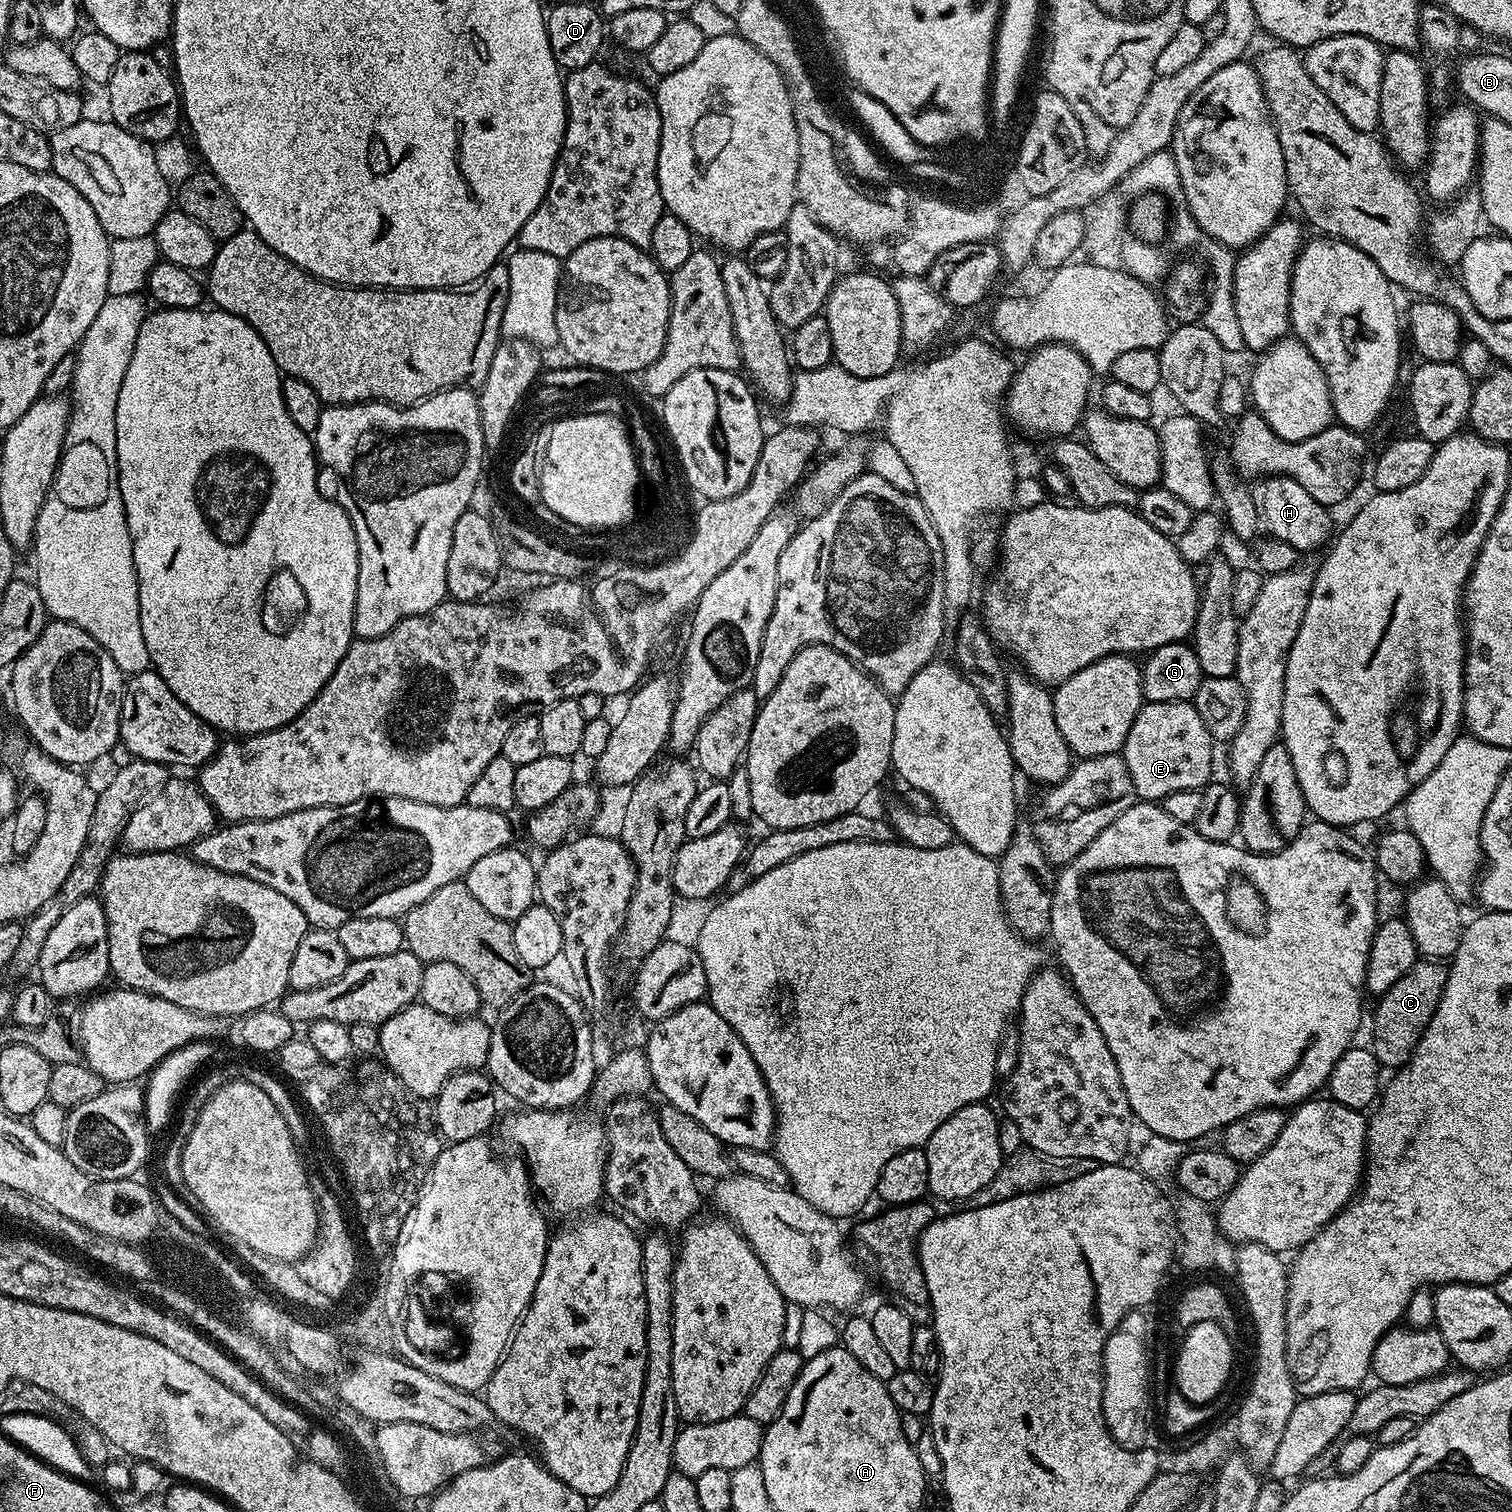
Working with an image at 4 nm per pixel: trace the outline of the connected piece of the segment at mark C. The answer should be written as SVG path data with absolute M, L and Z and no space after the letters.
M1420 958L1417 959L1414 966L1410 966L1410 970L1406 970L1406 974L1402 974L1402 978L1398 978L1398 982L1394 982L1394 986L1390 986L1390 990L1383 992L1377 999L1380 1001L1377 1002L1376 1013L1372 1016L1372 1041L1370 1041L1370 1047L1372 1053L1378 1058L1380 1065L1385 1069L1399 1070L1412 1057L1412 1052L1422 1038L1430 1018L1434 1018L1434 1010L1438 1010L1438 1002L1442 998L1442 990L1446 986L1447 977L1448 969L1443 963L1431 958Z

